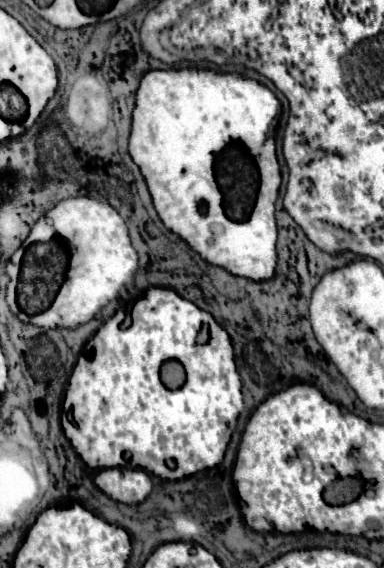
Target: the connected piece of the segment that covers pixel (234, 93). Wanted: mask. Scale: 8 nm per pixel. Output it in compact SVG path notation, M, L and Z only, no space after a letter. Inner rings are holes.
M196 67L146 71L136 89L136 107L132 113L128 151L146 179L154 207L166 229L178 233L208 263L252 281L270 279L278 259L274 203L278 199L282 177L272 133L278 113L278 97L260 81L236 73L218 73ZM172 117L190 117L184 123L186 127L180 129L182 147L178 147L176 163L172 163Z

